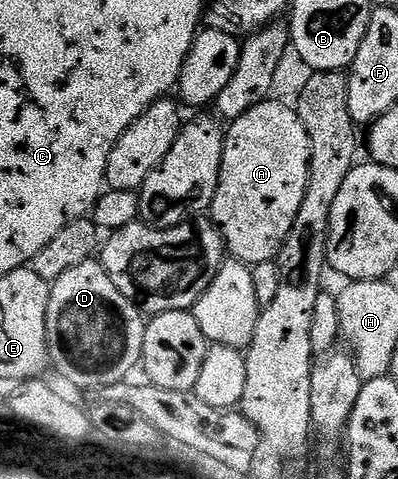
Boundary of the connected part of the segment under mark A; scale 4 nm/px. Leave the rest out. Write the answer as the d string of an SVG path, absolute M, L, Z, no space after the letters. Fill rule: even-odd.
M266 99L259 104L246 110L239 118L230 122L223 138L223 158L221 159L221 171L219 172L219 186L215 192L215 198L209 210L210 220L214 221L215 228L223 237L223 244L226 252L236 261L244 261L246 265L256 266L266 261L275 261L278 258L279 250L283 248L283 240L289 235L293 223L297 219L297 211L301 211L301 199L305 199L305 191L309 183L309 159L311 158L311 148L309 147L309 135L301 123L298 112L287 105L282 105L274 99Z

